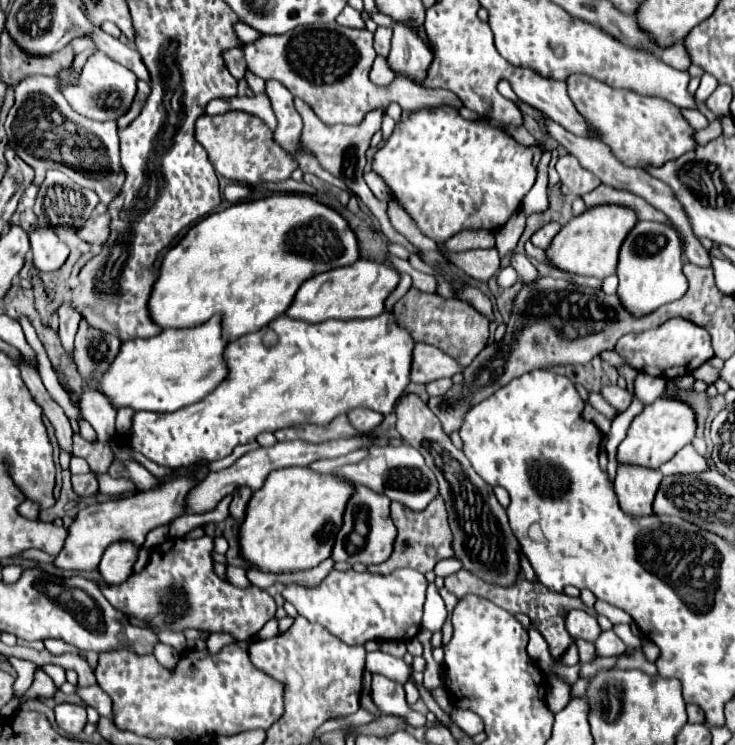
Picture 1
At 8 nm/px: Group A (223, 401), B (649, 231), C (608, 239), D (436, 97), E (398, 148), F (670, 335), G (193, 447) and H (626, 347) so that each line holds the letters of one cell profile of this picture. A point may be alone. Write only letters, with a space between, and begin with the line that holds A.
A G
B
C
D
E
F H

